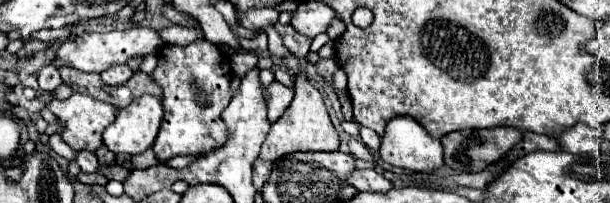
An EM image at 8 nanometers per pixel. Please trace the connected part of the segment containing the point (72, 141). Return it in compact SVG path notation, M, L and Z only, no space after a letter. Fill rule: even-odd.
M75 92L67 100L51 100L47 108L63 124L63 142L73 150L95 152L103 146L103 130L115 120L117 108Z

